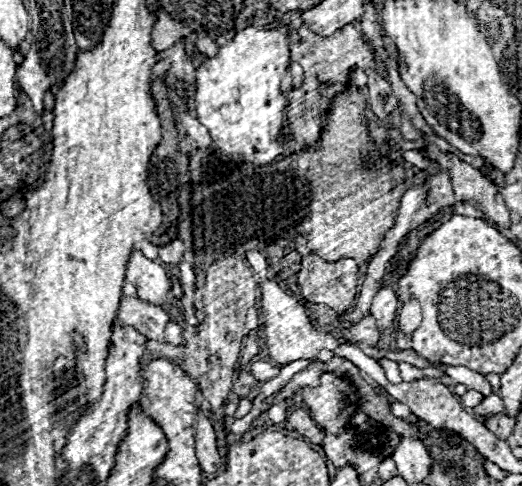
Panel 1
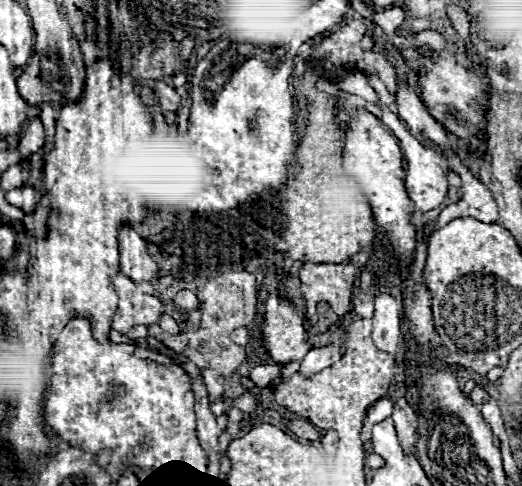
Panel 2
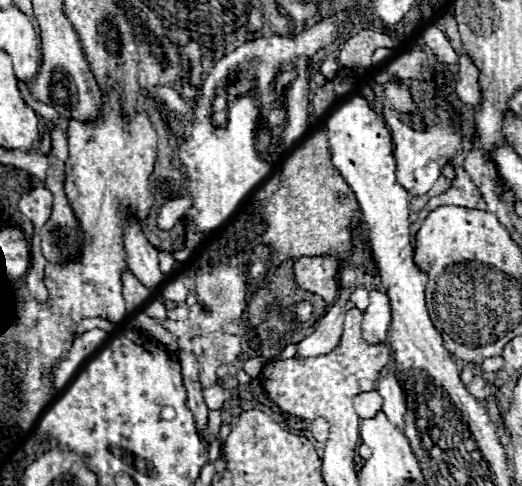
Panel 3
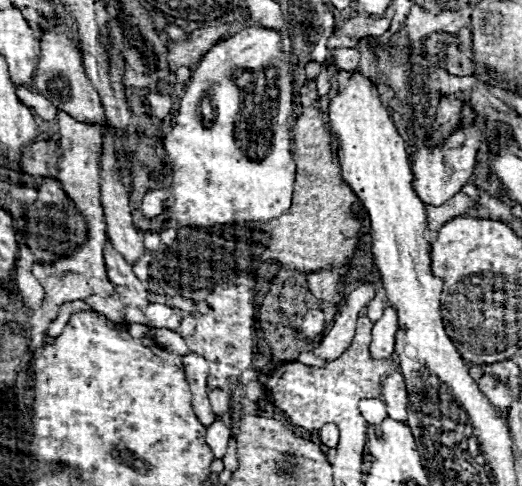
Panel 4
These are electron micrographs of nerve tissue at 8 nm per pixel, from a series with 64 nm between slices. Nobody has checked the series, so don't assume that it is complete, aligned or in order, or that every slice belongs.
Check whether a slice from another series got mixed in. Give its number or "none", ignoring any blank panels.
none

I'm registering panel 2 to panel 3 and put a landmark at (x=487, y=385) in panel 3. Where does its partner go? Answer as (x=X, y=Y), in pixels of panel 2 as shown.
(x=492, y=390)

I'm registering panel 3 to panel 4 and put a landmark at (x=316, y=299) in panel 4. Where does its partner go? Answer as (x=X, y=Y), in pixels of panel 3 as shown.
(x=306, y=290)

